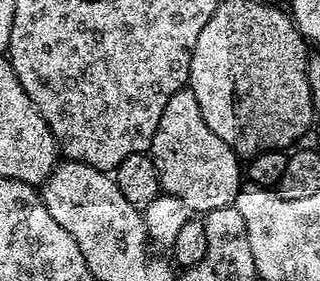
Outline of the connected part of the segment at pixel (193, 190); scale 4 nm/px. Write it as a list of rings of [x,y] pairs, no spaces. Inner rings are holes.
[[[187,87],[167,99],[167,107],[163,107],[163,115],[159,115],[159,127],[155,127],[149,153],[155,163],[155,171],[159,171],[162,190],[183,199],[194,214],[204,215],[216,209],[227,209],[236,202],[243,184],[242,162],[238,153],[223,143],[211,127],[207,127],[199,99],[195,99]]]

